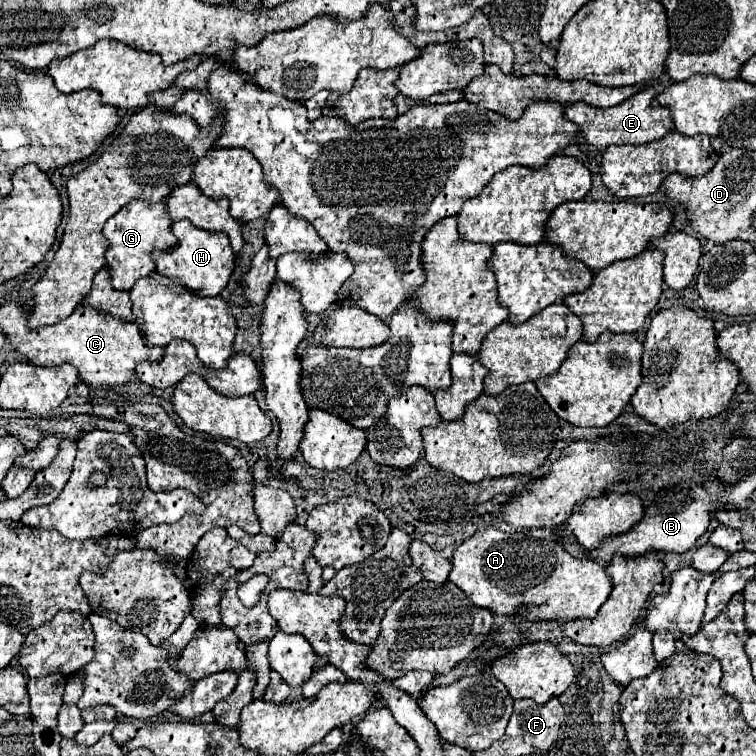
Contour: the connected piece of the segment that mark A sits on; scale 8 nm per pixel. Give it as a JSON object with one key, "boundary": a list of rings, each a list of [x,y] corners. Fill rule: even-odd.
{"boundary":[[[484,527],[482,531],[476,531],[454,551],[452,571],[448,579],[456,587],[460,587],[476,607],[484,607],[496,615],[508,617],[512,617],[514,613],[522,613],[526,621],[568,623],[580,617],[594,617],[612,591],[612,583],[610,577],[604,573],[604,565],[588,557],[572,557],[558,545],[554,535],[548,533],[548,537],[536,539],[526,533],[504,533],[496,527]]]}

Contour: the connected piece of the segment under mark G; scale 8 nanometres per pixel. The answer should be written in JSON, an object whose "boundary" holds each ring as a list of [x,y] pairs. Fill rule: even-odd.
{"boundary":[[[130,201],[124,205],[114,217],[106,221],[104,235],[110,241],[110,247],[106,251],[108,269],[112,273],[112,285],[118,291],[130,291],[130,287],[140,279],[156,271],[156,265],[152,261],[152,251],[168,251],[178,241],[172,233],[172,221],[168,217],[166,203],[148,203],[148,201]]]}

